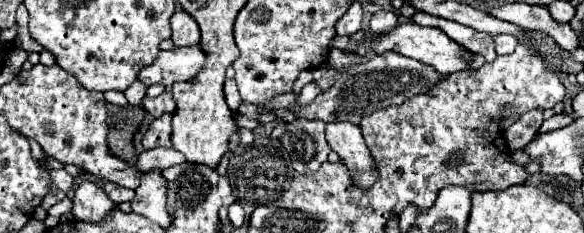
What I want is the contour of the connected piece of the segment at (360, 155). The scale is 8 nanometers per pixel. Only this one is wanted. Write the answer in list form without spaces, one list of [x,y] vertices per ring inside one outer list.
[[[348,121],[328,123],[326,141],[330,143],[332,151],[340,155],[340,161],[344,161],[356,187],[370,189],[376,183],[376,163],[372,161],[372,153],[364,143],[358,125],[352,125]]]

